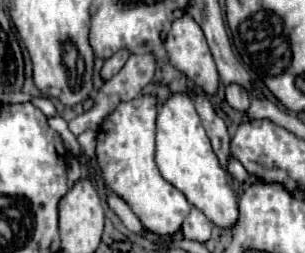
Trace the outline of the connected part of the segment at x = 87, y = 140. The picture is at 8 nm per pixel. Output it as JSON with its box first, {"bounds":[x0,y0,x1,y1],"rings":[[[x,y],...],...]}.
{"bounds":[77,130,97,160],"rings":[[[85,130],[83,134],[77,136],[77,140],[79,140],[79,144],[81,144],[81,150],[83,150],[83,154],[85,154],[87,160],[93,160],[93,158],[95,158],[95,142],[97,142],[95,136],[97,136],[97,134],[95,134],[93,130]]]}

